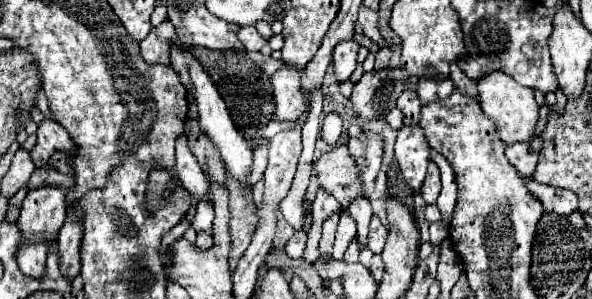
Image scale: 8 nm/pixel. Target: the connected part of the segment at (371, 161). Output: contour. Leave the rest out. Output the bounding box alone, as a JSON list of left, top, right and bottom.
[347,131,384,195]

